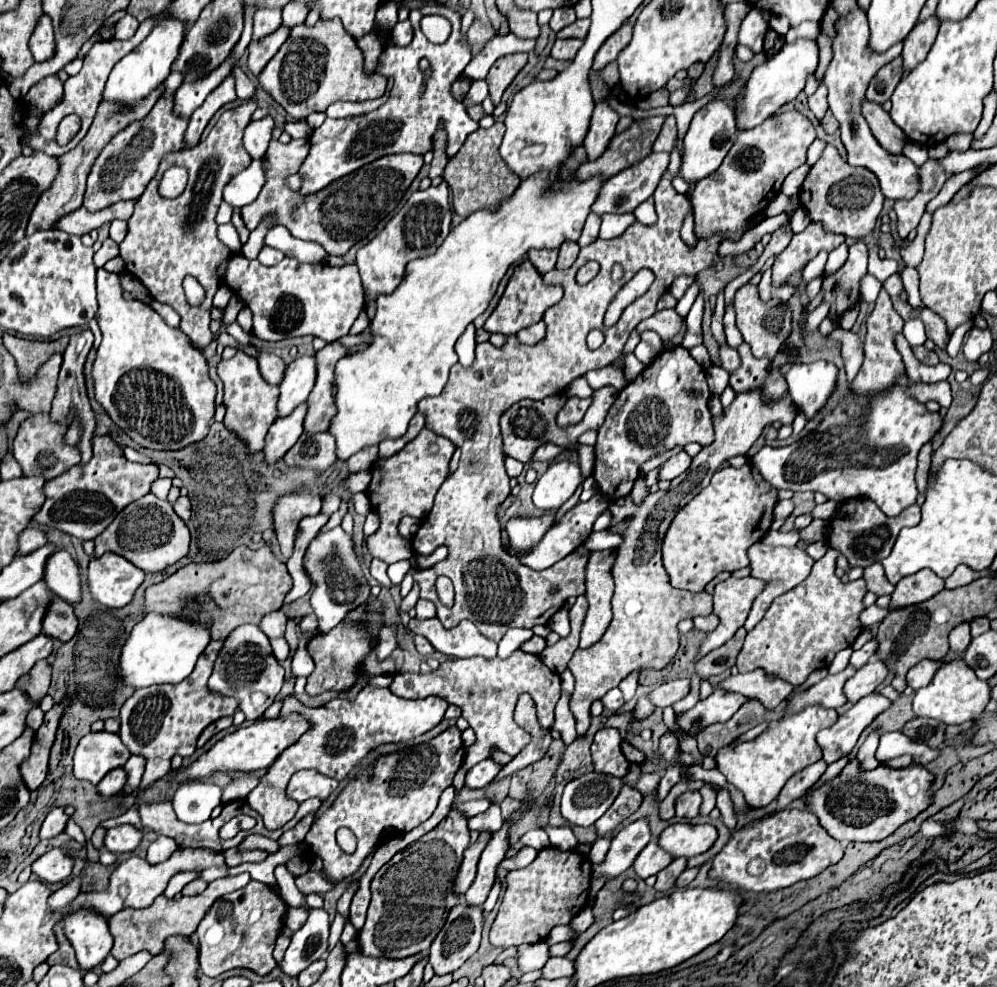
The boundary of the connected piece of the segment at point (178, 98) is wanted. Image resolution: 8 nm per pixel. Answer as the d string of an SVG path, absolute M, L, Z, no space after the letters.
M229 55L217 69L213 69L213 73L209 73L209 77L201 81L189 81L189 85L181 85L175 95L175 113L181 117L191 117L191 113L205 101L205 97L215 87L219 87L227 75L231 75L233 67L235 59L233 55Z

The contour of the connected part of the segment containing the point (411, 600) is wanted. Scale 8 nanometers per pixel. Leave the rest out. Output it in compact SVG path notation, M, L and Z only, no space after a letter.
M415 585L413 587L413 591L401 601L401 607L399 607L399 613L407 613L407 611L411 611L413 607L415 607L415 603L417 603L417 599L419 599L419 587Z

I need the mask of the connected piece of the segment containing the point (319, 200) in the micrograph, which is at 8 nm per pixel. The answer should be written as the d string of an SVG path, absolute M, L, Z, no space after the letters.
M275 139L269 143L269 149L263 157L267 183L259 193L257 201L241 209L241 219L247 225L247 229L253 231L269 215L273 217L273 225L287 227L289 233L297 239L319 243L329 255L345 255L357 241L357 229L359 229L359 239L367 237L375 229L375 225L397 207L403 193L417 177L419 169L423 167L423 157L419 155L411 153L387 155L345 175L343 179L329 183L325 189L309 197L299 197L299 193L291 191L285 185L285 179L299 171L301 163L307 157L307 151L309 151L309 141L305 139L293 139L287 145Z

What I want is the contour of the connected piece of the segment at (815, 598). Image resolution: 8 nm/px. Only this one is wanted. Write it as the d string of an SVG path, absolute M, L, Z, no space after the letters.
M829 547L829 551L813 563L811 573L801 585L771 603L763 621L745 637L745 645L737 657L737 669L741 673L763 669L767 677L779 677L799 687L815 669L829 667L841 649L853 645L863 631L859 615L865 609L863 597L867 587L863 578L841 583L835 575L837 555L839 553Z

